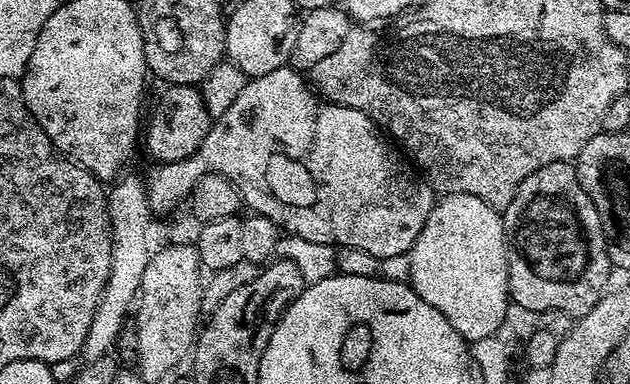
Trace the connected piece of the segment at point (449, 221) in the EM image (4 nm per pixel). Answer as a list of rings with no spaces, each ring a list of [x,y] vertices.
[[[448,194],[440,197],[436,201],[435,207],[429,212],[429,220],[425,220],[425,228],[421,228],[417,240],[411,245],[409,257],[411,260],[411,276],[409,279],[411,289],[419,293],[421,300],[425,300],[425,304],[433,304],[433,308],[437,308],[437,312],[441,312],[441,316],[445,316],[445,320],[449,320],[449,324],[453,324],[453,328],[457,328],[457,332],[467,343],[474,344],[477,340],[485,340],[485,336],[496,336],[500,333],[499,329],[502,328],[503,321],[507,318],[507,306],[509,307],[507,235],[503,232],[503,219],[500,211],[495,210],[489,204],[485,204],[485,200],[481,200],[477,196]]]

